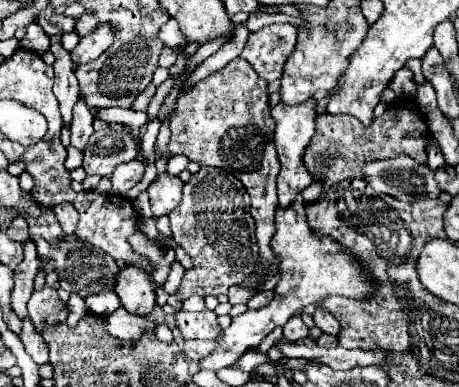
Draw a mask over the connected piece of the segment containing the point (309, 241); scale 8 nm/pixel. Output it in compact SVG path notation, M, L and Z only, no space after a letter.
M302 193L286 207L286 209L276 209L274 215L274 225L276 231L272 235L270 247L274 255L280 259L280 281L276 285L276 297L272 303L264 309L252 311L246 309L242 315L234 317L230 327L222 331L222 341L212 351L208 357L198 361L198 369L210 369L218 371L222 367L228 367L236 363L246 351L256 349L260 341L272 333L276 327L284 327L286 321L302 311L306 305L318 305L322 299L330 295L340 295L346 299L356 299L356 301L368 301L376 297L376 279L372 277L370 269L364 269L358 257L354 257L348 249L344 249L338 241L334 241L328 235L316 235L312 227L308 225L306 211L304 211L304 199Z

